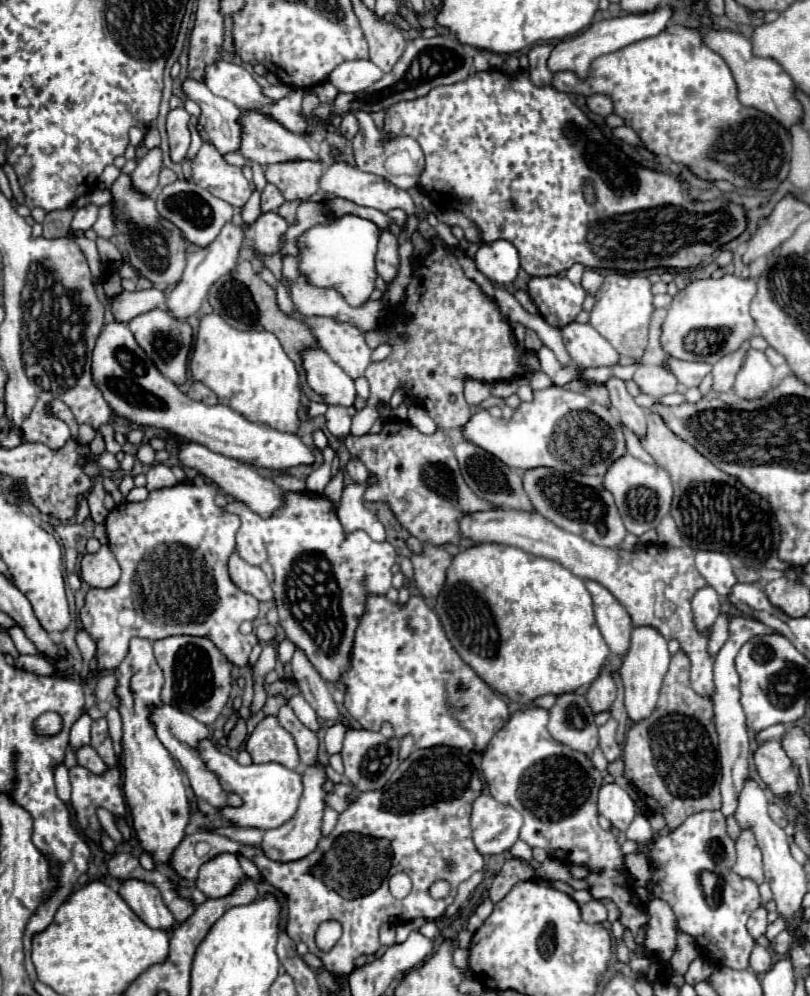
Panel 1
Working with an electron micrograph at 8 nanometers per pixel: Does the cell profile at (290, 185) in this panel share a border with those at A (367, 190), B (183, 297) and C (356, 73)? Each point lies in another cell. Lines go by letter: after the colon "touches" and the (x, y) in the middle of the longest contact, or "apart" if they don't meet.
A: touches (320, 177)
B: apart
C: apart

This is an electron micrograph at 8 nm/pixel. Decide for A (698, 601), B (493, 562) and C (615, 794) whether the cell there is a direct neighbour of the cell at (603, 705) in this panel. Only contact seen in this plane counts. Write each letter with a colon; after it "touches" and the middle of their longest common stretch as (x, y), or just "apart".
A: apart
B: touches (597, 677)
C: apart

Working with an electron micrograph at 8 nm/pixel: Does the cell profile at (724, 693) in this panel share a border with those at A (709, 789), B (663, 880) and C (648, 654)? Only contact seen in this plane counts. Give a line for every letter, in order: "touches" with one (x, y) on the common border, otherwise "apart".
A: touches (719, 762)
B: touches (722, 814)
C: apart

